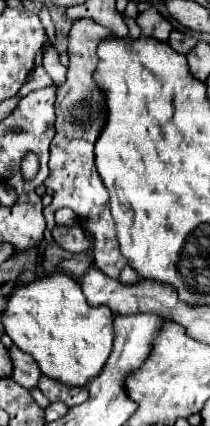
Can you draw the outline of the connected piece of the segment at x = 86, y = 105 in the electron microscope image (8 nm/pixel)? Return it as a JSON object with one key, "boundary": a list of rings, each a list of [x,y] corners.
{"boundary":[[[78,19],[68,35],[68,55],[70,65],[66,81],[58,87],[56,99],[56,137],[50,145],[50,177],[44,181],[46,187],[54,189],[50,209],[68,207],[76,213],[82,229],[94,239],[94,263],[96,267],[112,279],[118,279],[120,271],[126,267],[122,255],[118,253],[118,241],[114,233],[114,219],[110,217],[110,199],[98,171],[94,167],[94,143],[102,133],[106,123],[106,95],[94,83],[92,73],[96,69],[96,47],[102,39],[112,37],[112,31],[98,25],[92,19]]]}

